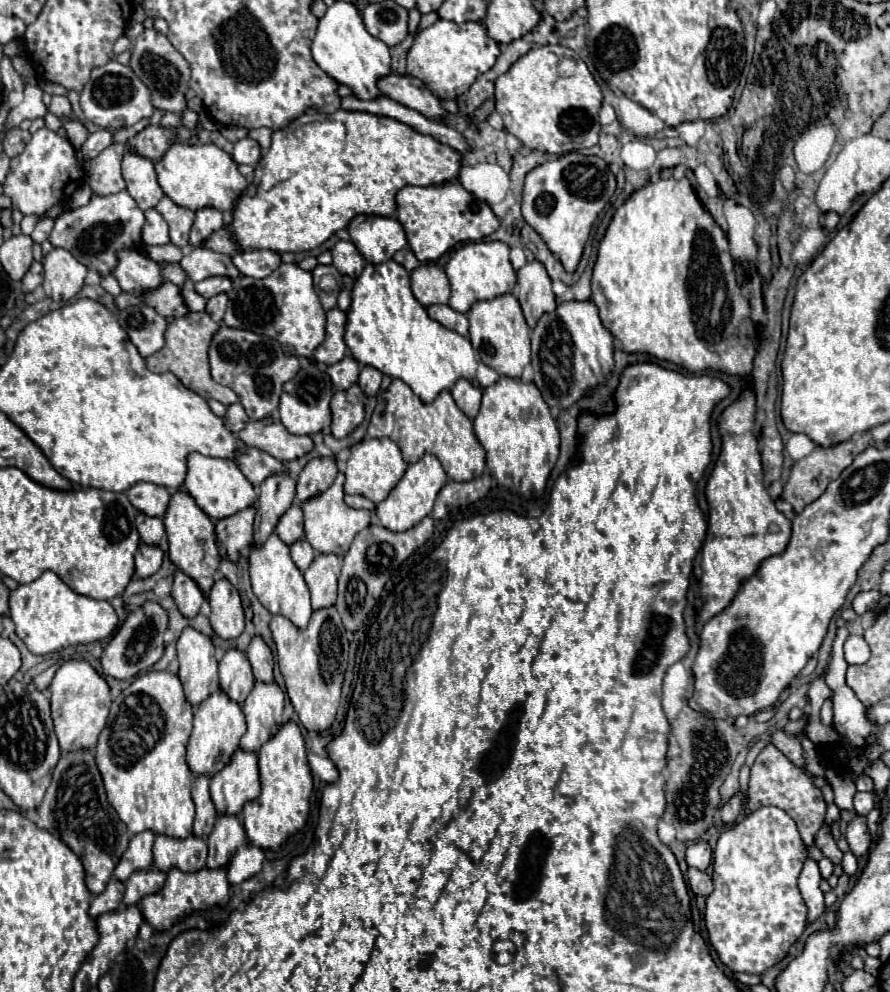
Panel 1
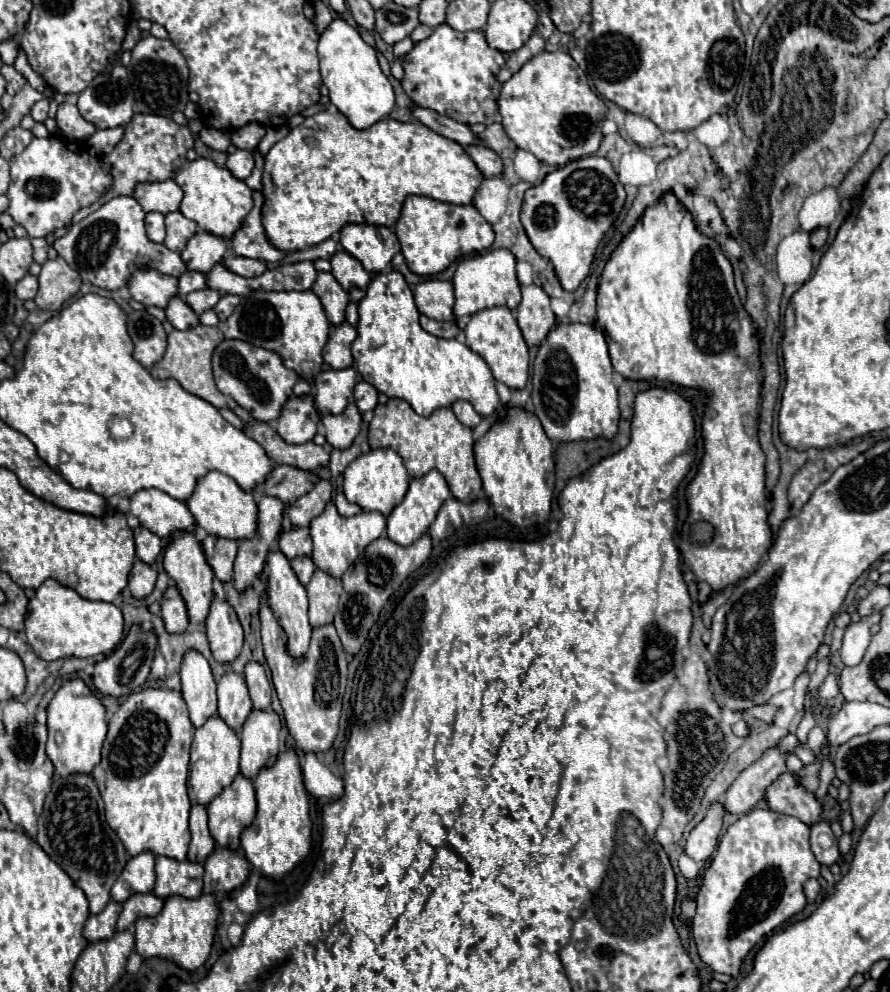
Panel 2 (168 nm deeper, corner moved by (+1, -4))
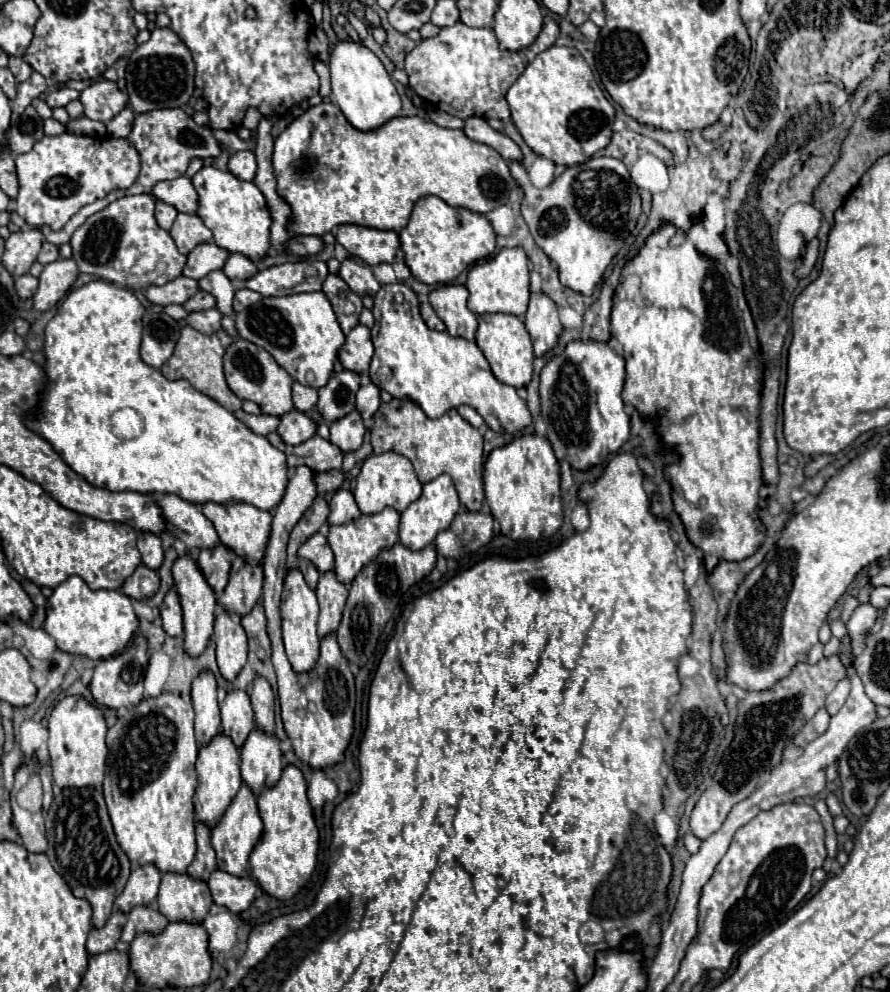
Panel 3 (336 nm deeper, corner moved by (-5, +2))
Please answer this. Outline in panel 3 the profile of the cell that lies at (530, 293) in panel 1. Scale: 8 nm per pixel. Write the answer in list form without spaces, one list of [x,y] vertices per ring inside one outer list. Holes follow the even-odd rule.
[[[532,292],[528,312],[524,314],[526,330],[534,342],[534,354],[542,356],[548,352],[562,332],[562,324],[558,320],[558,308],[554,300],[544,292]]]

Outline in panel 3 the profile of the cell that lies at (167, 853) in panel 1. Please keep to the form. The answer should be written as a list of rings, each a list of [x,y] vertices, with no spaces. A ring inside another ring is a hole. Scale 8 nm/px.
[[[166,872],[162,876],[156,904],[164,910],[164,916],[170,922],[200,922],[208,914],[212,896],[206,880],[192,878],[190,874]]]

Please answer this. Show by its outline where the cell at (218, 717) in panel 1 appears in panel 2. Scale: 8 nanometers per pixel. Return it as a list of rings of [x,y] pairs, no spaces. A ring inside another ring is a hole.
[[[212,716],[202,728],[196,730],[192,752],[190,752],[190,776],[188,776],[188,796],[192,804],[202,804],[204,808],[222,792],[222,788],[230,786],[234,776],[238,774],[238,754],[240,754],[240,738],[238,734],[226,726],[226,722],[218,716]]]

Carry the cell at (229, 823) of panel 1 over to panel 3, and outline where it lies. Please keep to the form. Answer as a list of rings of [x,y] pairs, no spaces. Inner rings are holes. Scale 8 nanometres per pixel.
[[[214,870],[208,886],[212,890],[212,898],[216,904],[226,906],[230,912],[244,912],[256,892],[256,882],[250,876],[234,876],[224,870]]]

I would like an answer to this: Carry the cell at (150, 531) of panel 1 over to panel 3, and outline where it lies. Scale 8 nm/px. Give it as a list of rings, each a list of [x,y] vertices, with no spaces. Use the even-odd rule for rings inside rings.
[[[138,532],[138,550],[142,554],[142,562],[152,568],[158,570],[162,560],[164,560],[164,550],[162,550],[162,542],[158,534],[152,532]]]

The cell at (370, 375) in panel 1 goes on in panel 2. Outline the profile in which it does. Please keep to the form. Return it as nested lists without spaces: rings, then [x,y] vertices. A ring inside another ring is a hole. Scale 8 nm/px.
[[[358,382],[356,388],[354,388],[354,404],[358,406],[360,414],[364,414],[368,410],[374,410],[376,402],[378,402],[376,388],[368,382]]]

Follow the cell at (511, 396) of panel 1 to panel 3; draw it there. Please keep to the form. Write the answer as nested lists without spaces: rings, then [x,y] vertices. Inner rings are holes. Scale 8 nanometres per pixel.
[[[518,436],[506,446],[494,448],[484,464],[484,492],[492,516],[500,522],[502,534],[514,540],[548,538],[562,524],[560,468],[544,436]]]

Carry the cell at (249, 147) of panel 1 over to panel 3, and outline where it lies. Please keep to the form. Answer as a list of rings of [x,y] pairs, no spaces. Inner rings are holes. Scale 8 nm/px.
[[[252,150],[234,152],[228,160],[228,170],[240,180],[254,180],[256,174],[256,156]]]

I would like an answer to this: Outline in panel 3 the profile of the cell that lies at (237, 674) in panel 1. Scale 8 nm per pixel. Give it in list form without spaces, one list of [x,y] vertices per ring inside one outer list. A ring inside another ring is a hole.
[[[230,690],[220,706],[222,710],[222,732],[234,740],[240,748],[254,728],[254,710],[246,690]]]

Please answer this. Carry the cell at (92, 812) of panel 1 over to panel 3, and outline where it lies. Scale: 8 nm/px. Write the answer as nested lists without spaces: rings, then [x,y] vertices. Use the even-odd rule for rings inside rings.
[[[64,788],[62,806],[54,802],[46,814],[46,838],[46,856],[52,866],[64,876],[74,896],[86,898],[92,904],[92,924],[104,926],[108,914],[112,914],[116,896],[130,876],[130,860],[116,840],[102,792],[96,788]]]

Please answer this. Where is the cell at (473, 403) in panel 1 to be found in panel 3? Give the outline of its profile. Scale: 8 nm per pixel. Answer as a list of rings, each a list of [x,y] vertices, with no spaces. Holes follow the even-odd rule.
[[[462,404],[462,406],[458,406],[458,412],[460,412],[460,416],[462,416],[466,422],[470,422],[470,424],[476,426],[476,428],[480,428],[480,426],[484,424],[484,418],[482,418],[472,406]]]

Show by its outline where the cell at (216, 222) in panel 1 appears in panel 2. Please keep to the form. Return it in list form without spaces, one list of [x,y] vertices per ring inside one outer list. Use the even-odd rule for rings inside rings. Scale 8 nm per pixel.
[[[198,232],[190,238],[186,250],[182,252],[182,260],[188,270],[192,272],[210,272],[216,264],[222,262],[226,252],[226,242],[222,238],[216,238],[208,232]]]

